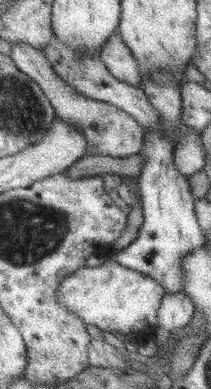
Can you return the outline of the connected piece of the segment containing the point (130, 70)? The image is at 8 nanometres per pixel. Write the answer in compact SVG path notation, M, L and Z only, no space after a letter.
M120 30L112 35L102 50L102 58L118 79L136 86L143 86L144 77L138 57L134 55L134 51L123 38L124 35Z

